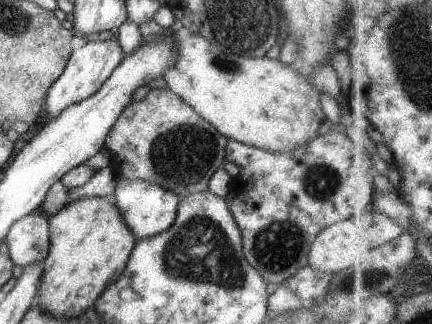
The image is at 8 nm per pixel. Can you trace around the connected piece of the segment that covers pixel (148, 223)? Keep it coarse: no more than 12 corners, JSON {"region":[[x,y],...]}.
{"region":[[117,180],[108,201],[136,239],[165,231],[181,197]]}

